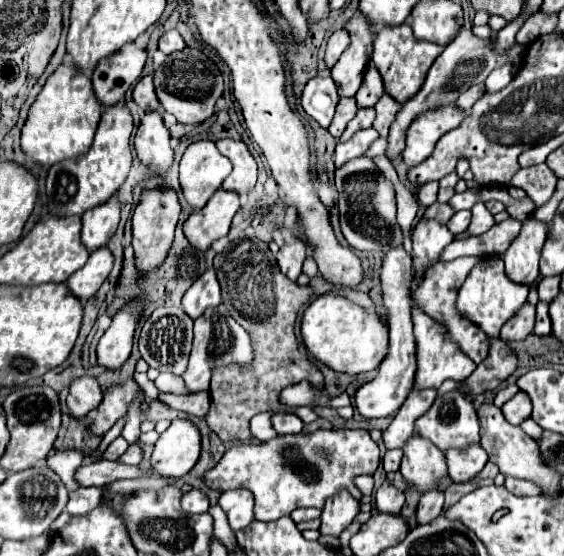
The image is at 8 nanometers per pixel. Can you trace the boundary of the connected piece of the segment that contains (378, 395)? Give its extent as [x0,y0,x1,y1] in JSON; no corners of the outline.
[356,246,416,420]

